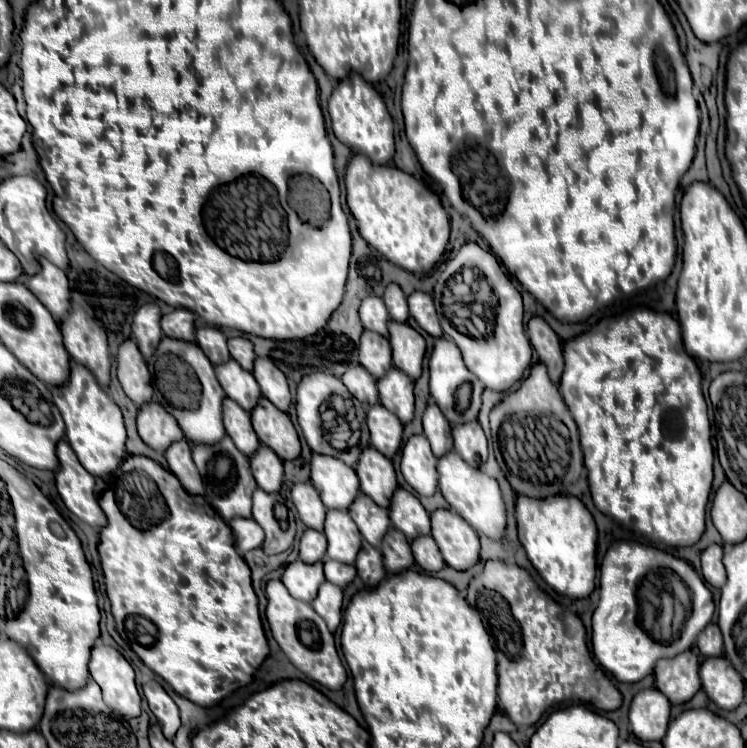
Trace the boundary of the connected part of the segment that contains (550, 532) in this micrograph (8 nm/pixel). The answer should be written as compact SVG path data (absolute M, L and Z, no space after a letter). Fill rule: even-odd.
M518 496L516 500L516 520L518 520L518 538L528 554L528 560L538 570L542 580L560 596L578 600L586 598L594 592L596 586L596 542L598 542L598 530L592 514L588 508L574 496L562 496L562 500L546 500L546 504L538 504L538 500L522 500Z

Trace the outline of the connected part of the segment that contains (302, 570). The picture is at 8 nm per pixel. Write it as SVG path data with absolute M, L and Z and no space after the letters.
M300 560L290 564L282 576L282 584L288 592L302 602L312 602L318 594L320 584L324 582L322 564L302 564Z

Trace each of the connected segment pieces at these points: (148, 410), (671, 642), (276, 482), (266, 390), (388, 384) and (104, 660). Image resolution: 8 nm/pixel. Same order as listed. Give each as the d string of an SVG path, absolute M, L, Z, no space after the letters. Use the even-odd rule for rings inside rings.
M158 402L146 404L138 414L138 434L140 438L156 452L166 452L172 442L182 440L182 432L178 432L178 424L166 416L166 410Z
M618 542L612 546L600 566L600 602L592 616L592 650L596 660L614 674L620 682L640 682L654 672L654 666L662 658L674 658L692 648L698 634L712 622L714 600L712 592L694 568L662 550L642 546L638 542ZM642 600L648 600L648 614L644 614Z
M260 446L258 452L250 458L250 466L252 466L252 474L258 482L258 486L264 492L268 492L268 494L280 492L284 468L282 468L282 460L278 460L278 456L274 456L274 452L270 452L270 448Z
M256 358L254 362L254 378L262 390L262 396L268 398L278 410L288 412L290 410L290 390L286 376L274 366L272 360L262 360Z
M392 368L382 380L378 380L380 404L398 416L402 424L414 418L414 382L398 368Z
M112 646L94 648L90 658L90 676L100 686L104 702L120 718L138 718L142 698L134 684L134 670Z

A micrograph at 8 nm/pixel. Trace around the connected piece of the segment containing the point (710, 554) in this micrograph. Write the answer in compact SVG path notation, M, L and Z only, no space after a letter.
M712 544L704 550L702 554L702 574L704 574L704 580L714 586L714 588L722 588L724 582L726 582L726 568L722 564L722 548Z

